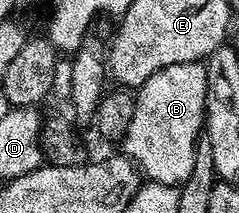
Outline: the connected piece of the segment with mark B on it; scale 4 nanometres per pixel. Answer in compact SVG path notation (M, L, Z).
M199 61L166 67L150 75L150 79L146 79L146 83L139 86L135 94L134 119L130 119L128 134L122 138L122 153L136 164L136 168L149 182L179 187L186 179L190 179L190 171L194 171L196 143L205 128L206 89L207 67Z

